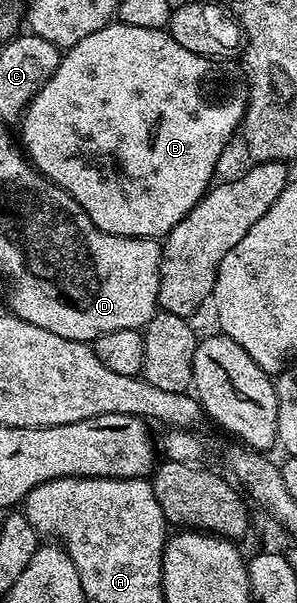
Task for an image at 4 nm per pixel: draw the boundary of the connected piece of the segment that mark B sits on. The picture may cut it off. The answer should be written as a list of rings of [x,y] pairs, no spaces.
[[[112,23],[101,27],[101,31],[93,31],[93,35],[85,35],[81,43],[66,50],[59,58],[57,71],[41,87],[41,91],[32,99],[30,107],[21,118],[23,137],[21,145],[30,162],[55,185],[59,185],[77,203],[81,203],[89,219],[101,231],[109,231],[118,237],[153,237],[166,238],[193,207],[207,194],[216,180],[215,168],[231,141],[231,136],[236,136],[240,128],[244,113],[239,105],[207,105],[203,101],[203,93],[199,93],[199,81],[203,81],[203,73],[207,73],[207,65],[203,65],[203,57],[193,51],[185,51],[177,39],[173,39],[167,29],[150,29],[149,27],[129,27],[122,23]]]

